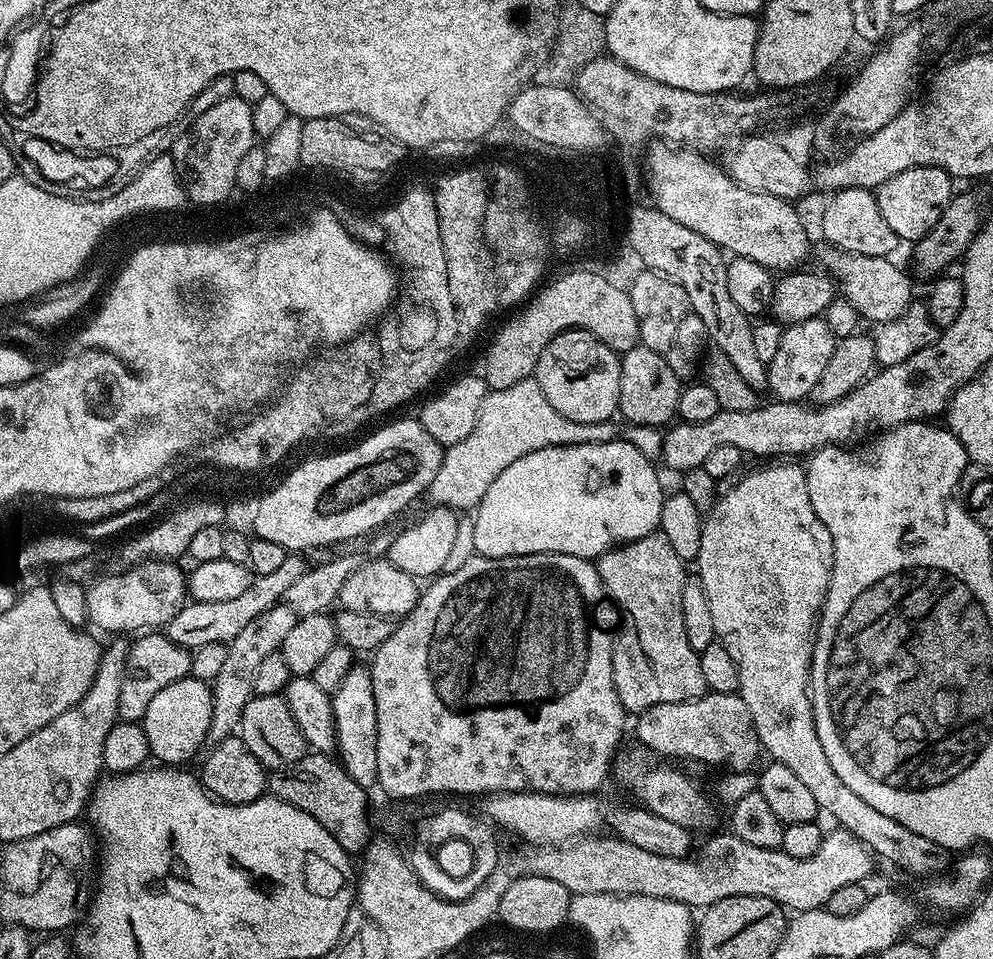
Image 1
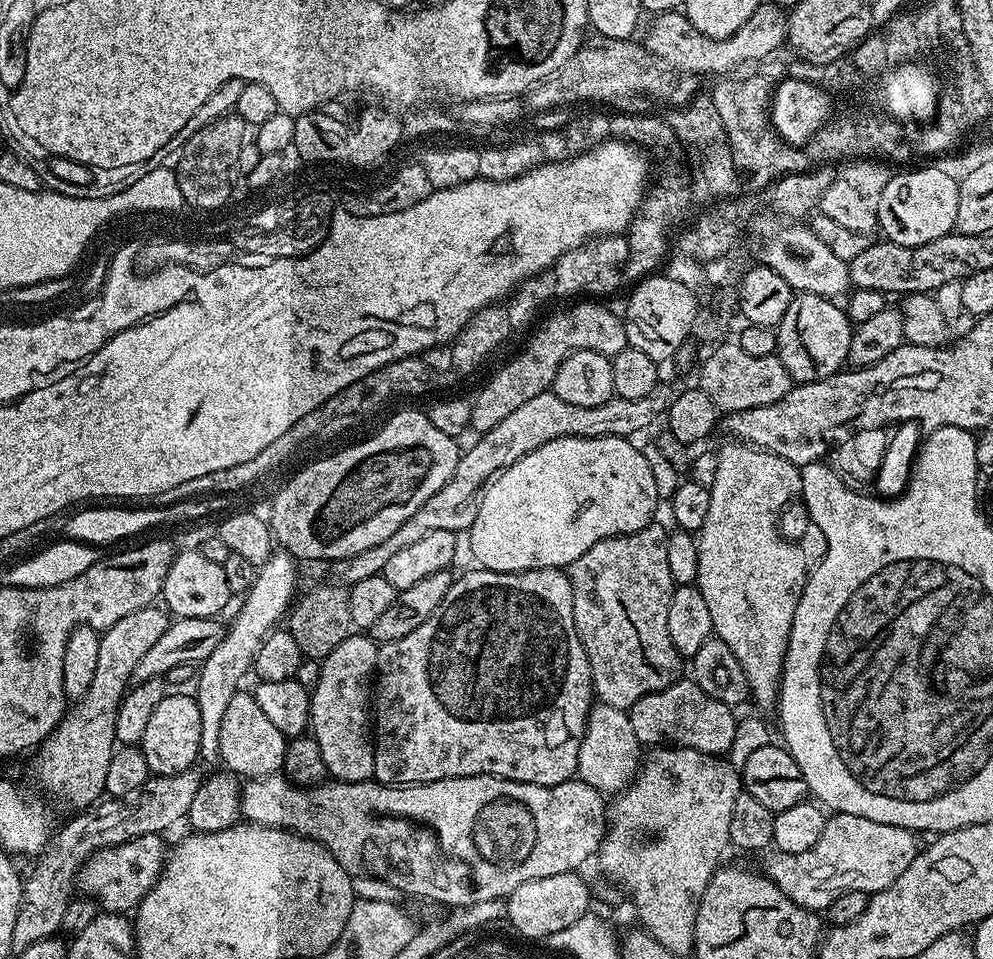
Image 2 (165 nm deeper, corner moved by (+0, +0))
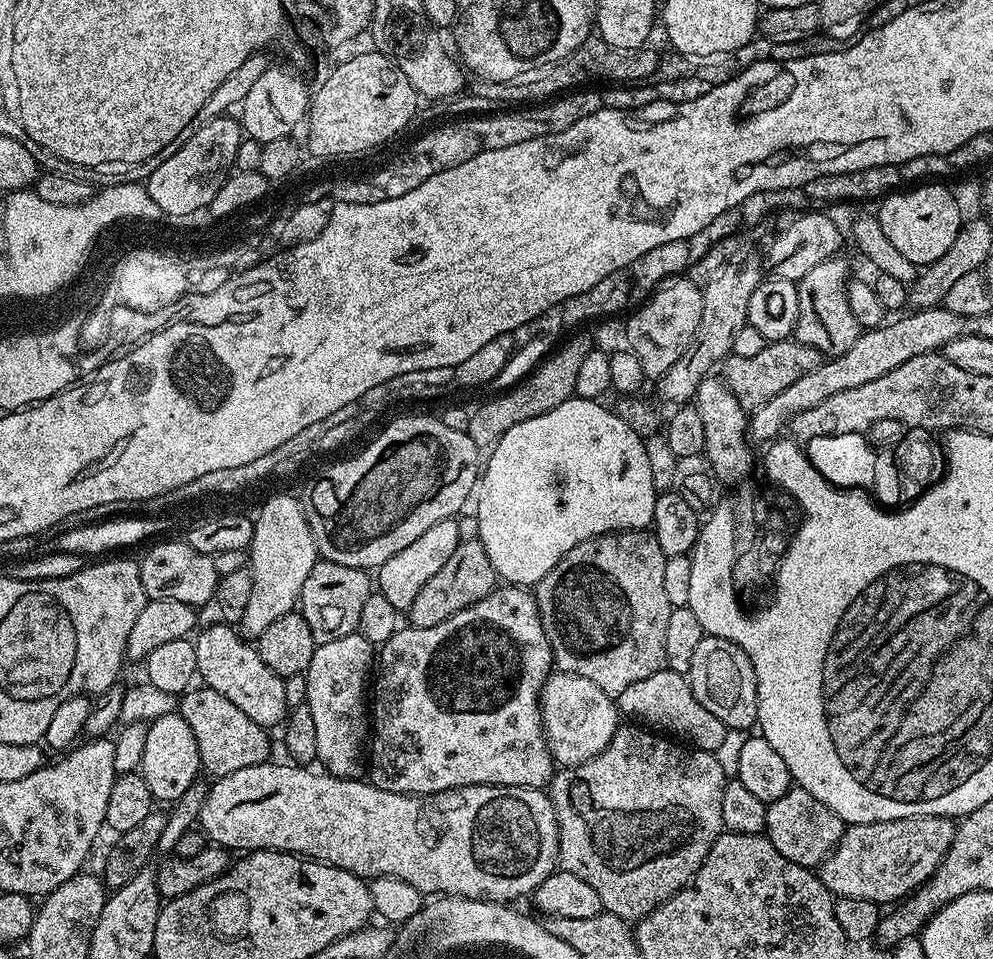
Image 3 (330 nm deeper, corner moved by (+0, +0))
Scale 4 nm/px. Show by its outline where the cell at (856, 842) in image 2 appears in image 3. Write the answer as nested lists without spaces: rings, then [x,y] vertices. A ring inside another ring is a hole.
[[[911,816],[890,822],[853,824],[845,827],[836,849],[819,865],[818,875],[833,897],[862,898],[892,906],[912,895],[936,872],[955,833],[956,824],[947,816]]]

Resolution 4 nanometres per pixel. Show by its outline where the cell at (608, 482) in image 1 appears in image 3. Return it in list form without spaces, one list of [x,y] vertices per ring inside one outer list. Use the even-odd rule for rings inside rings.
[[[573,395],[572,399],[554,406],[546,414],[538,414],[534,418],[526,418],[526,422],[518,422],[518,426],[510,426],[506,434],[497,440],[482,468],[482,475],[478,480],[478,495],[475,497],[474,513],[478,518],[478,539],[486,550],[486,558],[490,558],[490,566],[494,566],[497,577],[508,586],[535,586],[539,580],[546,578],[550,570],[574,546],[582,540],[589,540],[595,536],[605,536],[608,532],[626,532],[629,530],[644,530],[651,525],[654,518],[654,502],[658,489],[654,486],[650,474],[650,462],[646,458],[644,440],[618,418],[618,414],[611,407],[603,408],[600,400],[583,400],[581,396]]]

